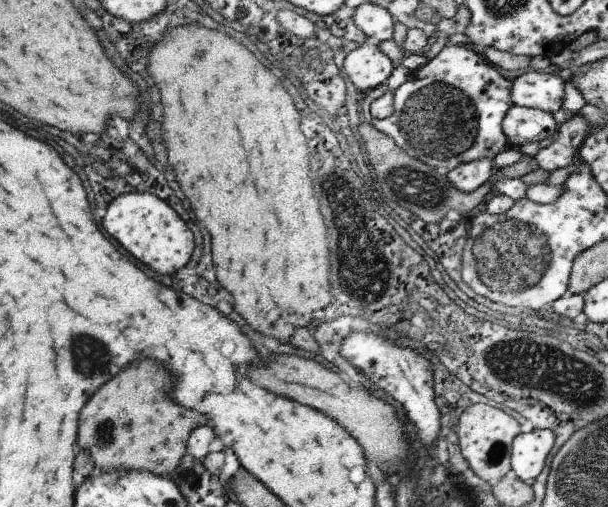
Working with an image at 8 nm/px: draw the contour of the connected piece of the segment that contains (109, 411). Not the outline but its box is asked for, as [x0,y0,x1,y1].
[77,358,204,477]

